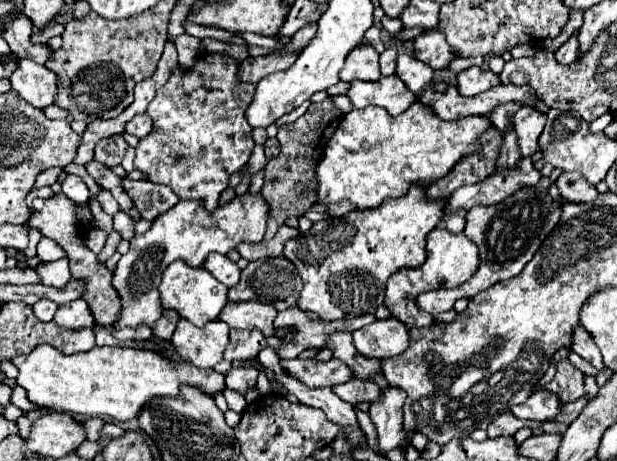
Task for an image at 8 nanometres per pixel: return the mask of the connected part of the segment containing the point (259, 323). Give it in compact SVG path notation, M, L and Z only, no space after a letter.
M246 301L246 303L228 303L222 313L220 319L224 323L228 323L230 327L238 327L238 329L260 329L266 337L274 337L274 317L278 315L278 311L272 305L266 303L258 303L258 301Z

